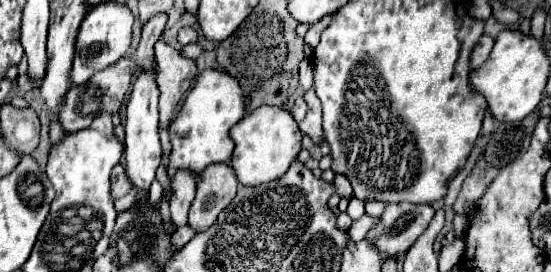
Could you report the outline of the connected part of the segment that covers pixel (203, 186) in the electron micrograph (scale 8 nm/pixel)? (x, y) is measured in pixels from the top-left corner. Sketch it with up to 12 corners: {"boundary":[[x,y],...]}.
{"boundary":[[218,163],[198,177],[188,225],[210,229],[238,189],[230,165]]}

